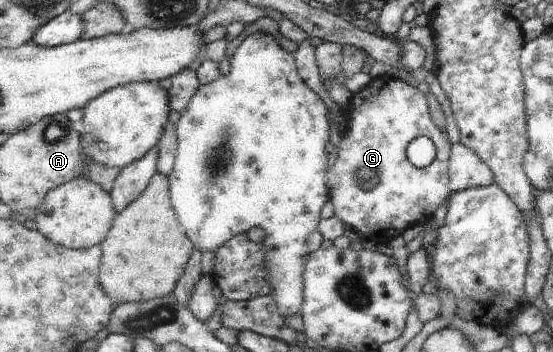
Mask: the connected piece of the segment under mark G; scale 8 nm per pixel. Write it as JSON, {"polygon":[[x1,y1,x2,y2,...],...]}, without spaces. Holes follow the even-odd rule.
{"polygon":[[386,74,370,79,361,90,354,93,346,105,346,112,346,135,336,140,336,145,340,147,340,150,338,150,338,156,336,156,336,160,332,162,332,166,329,167,329,171,327,172,327,175,329,176,329,198,330,202,332,202,332,212,345,224,346,227,350,227,360,237,361,242,365,246,387,244,392,240,392,238,400,236,402,232,404,232,404,230,409,226,412,226,412,224,424,225,430,218,432,218,434,210,436,210,436,208,438,208,438,206,445,202,449,197,451,192,448,188,447,162,449,159,451,144,448,142,446,134,440,132,440,129,430,118,425,96,418,91,416,87,411,87,407,83,387,76],[417,136,429,138,435,146,434,158,432,159,432,162,425,167,412,166,405,155,406,145,410,140,412,140,412,138,416,138]]}

